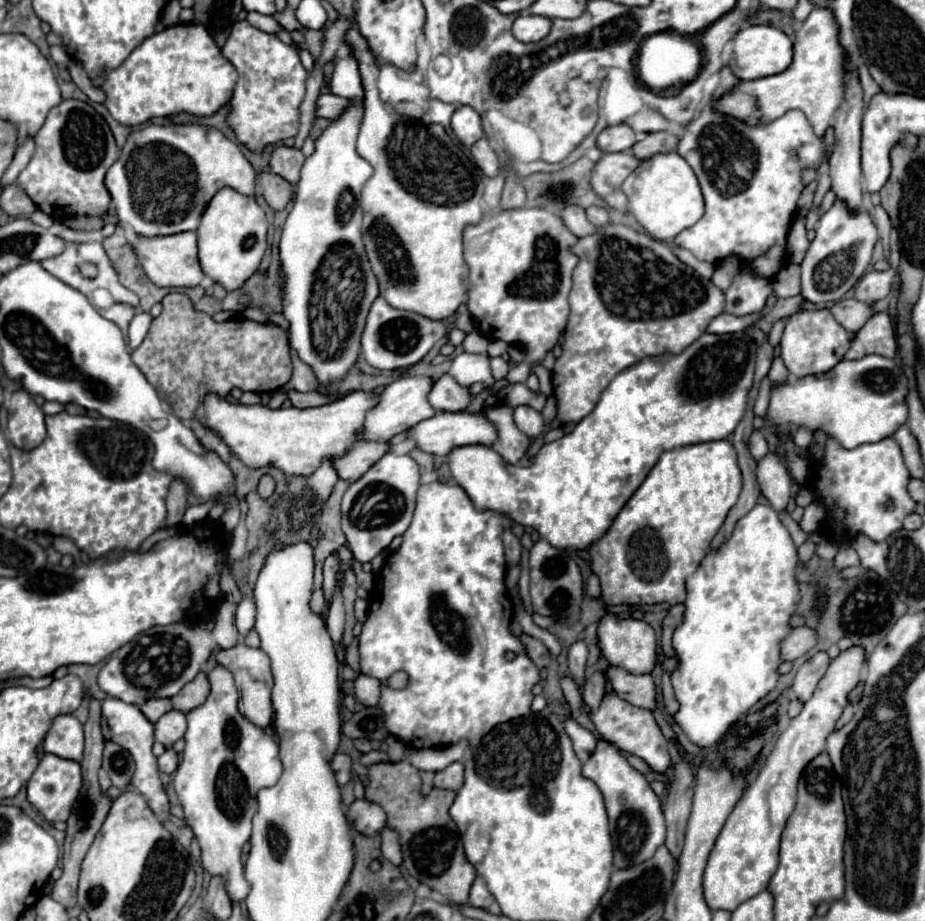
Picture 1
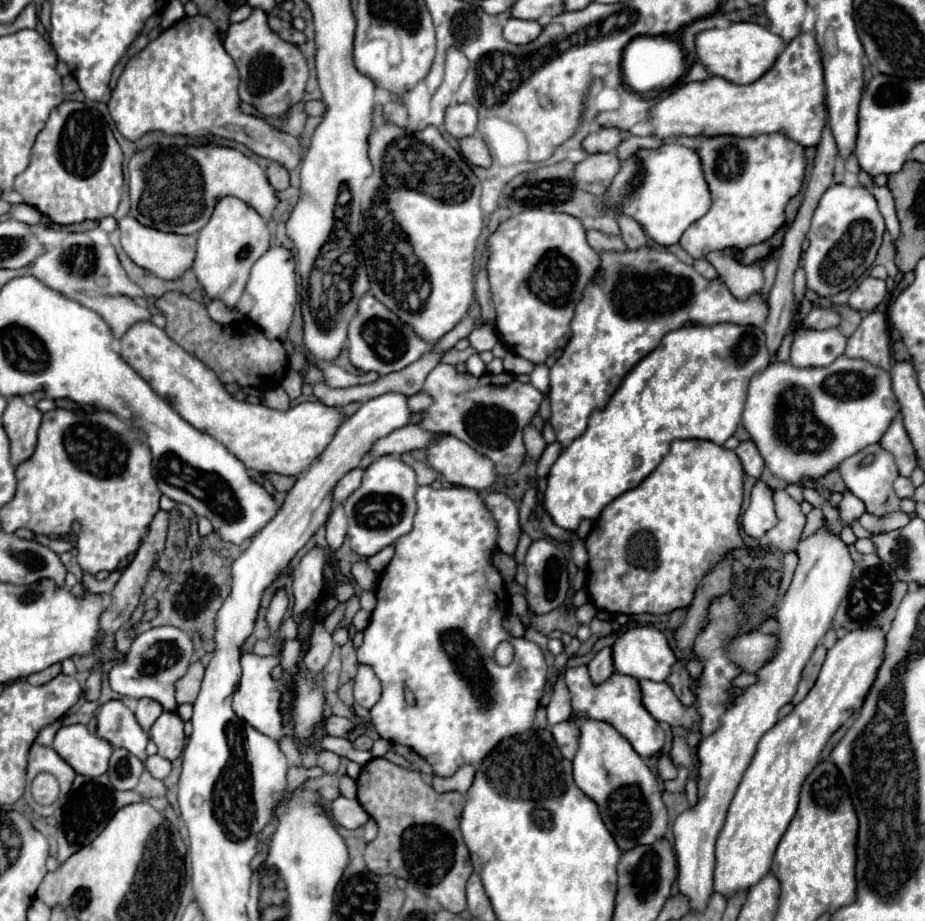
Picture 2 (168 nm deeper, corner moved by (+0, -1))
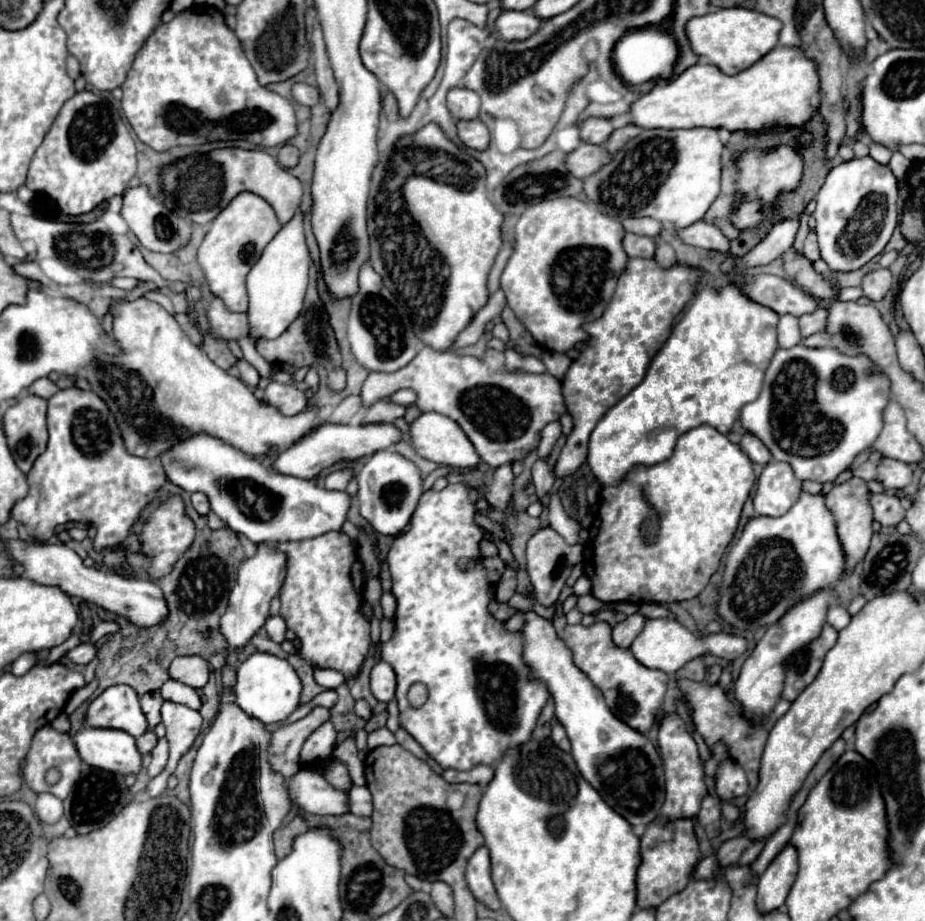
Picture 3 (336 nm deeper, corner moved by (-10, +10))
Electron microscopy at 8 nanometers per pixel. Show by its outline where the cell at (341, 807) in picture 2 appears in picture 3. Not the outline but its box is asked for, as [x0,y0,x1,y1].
[287,769,349,815]

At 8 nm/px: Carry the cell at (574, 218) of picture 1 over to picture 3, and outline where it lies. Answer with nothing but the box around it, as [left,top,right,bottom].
[623,233,655,259]

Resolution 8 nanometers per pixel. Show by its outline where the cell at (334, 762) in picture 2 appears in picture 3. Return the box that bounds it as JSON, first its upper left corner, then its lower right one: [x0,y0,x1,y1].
[301,721,337,763]

